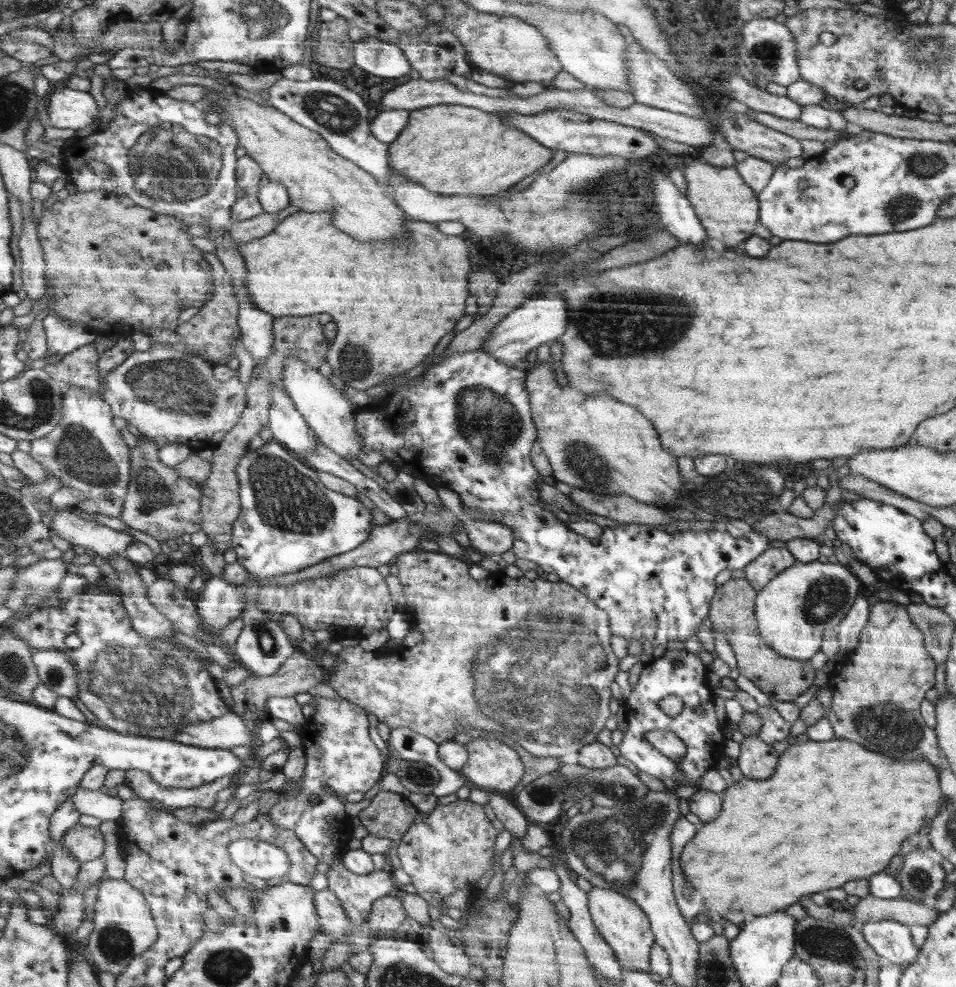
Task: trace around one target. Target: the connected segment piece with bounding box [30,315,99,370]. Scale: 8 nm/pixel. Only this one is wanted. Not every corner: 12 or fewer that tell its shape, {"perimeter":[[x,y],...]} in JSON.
{"perimeter":[[44,315],[50,350],[30,368],[46,369],[56,354],[65,357],[99,339],[81,326]]}

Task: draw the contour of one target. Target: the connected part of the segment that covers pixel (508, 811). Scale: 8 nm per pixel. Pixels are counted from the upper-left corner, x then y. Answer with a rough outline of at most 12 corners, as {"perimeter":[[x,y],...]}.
{"perimeter":[[500,792],[489,806],[513,838],[522,840],[531,821]]}

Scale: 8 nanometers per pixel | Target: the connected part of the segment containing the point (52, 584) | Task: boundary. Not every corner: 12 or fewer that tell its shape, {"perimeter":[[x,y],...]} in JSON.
{"perimeter":[[38,561],[16,574],[4,603],[21,611],[30,594],[54,595],[70,561]]}

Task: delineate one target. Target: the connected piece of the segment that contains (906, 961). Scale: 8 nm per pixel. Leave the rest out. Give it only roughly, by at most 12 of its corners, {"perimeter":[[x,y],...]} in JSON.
{"perimeter":[[884,919],[859,929],[884,963],[918,959],[908,925]]}

